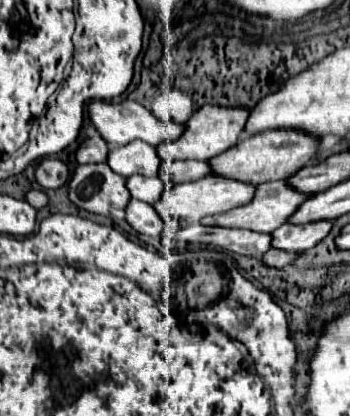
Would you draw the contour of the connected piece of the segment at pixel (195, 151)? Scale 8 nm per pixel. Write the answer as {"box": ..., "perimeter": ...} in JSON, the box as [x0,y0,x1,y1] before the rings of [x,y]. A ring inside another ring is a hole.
{"box":[158,105,250,161],"perimeter":[[[204,105],[186,121],[186,131],[184,131],[184,135],[180,139],[164,141],[162,145],[158,145],[158,155],[164,161],[176,161],[176,159],[210,161],[212,157],[218,157],[220,153],[228,151],[232,145],[236,145],[242,139],[248,115],[250,115],[250,111],[246,107]]]}

